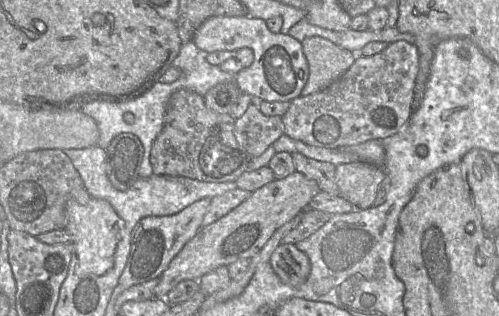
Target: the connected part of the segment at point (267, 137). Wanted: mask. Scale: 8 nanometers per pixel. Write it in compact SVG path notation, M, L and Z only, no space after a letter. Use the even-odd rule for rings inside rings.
M253 103L235 120L235 138L253 158L265 152L283 133L282 117L267 116Z

